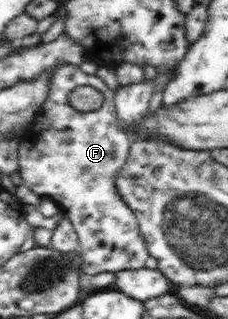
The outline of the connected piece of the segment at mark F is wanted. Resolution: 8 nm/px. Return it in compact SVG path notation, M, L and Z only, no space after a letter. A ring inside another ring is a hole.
M65 64L53 69L51 85L48 86L47 98L30 124L29 133L18 142L18 173L22 184L37 195L45 195L53 199L61 212L73 223L78 236L78 248L81 253L82 274L102 272L119 272L137 270L145 267L145 260L150 255L147 243L141 237L139 223L127 203L117 193L115 182L118 172L127 160L133 139L125 131L121 131L114 101L115 91L109 89L105 82L95 76L82 72L78 66ZM77 86L93 86L103 94L104 102L97 110L81 112L69 104L69 92Z

